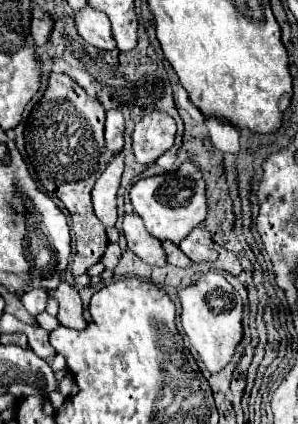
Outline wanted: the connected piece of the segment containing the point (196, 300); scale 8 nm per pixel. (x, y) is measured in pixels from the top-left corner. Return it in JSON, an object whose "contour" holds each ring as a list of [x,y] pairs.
{"contour":[[[209,271],[197,283],[179,289],[177,295],[181,301],[181,323],[191,347],[199,353],[201,361],[211,373],[221,371],[229,363],[237,343],[243,337],[243,301],[239,293],[219,271]]]}

